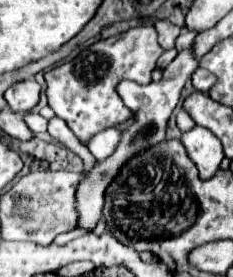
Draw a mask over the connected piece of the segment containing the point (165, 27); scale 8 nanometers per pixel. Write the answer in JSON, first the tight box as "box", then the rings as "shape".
{"box":[155,20,181,50],"shape":[[[167,20],[155,22],[155,28],[157,28],[157,32],[159,32],[159,44],[161,44],[161,48],[163,48],[163,50],[175,48],[175,40],[177,40],[181,28],[175,26],[175,24],[171,24],[171,22],[167,22]]]}

